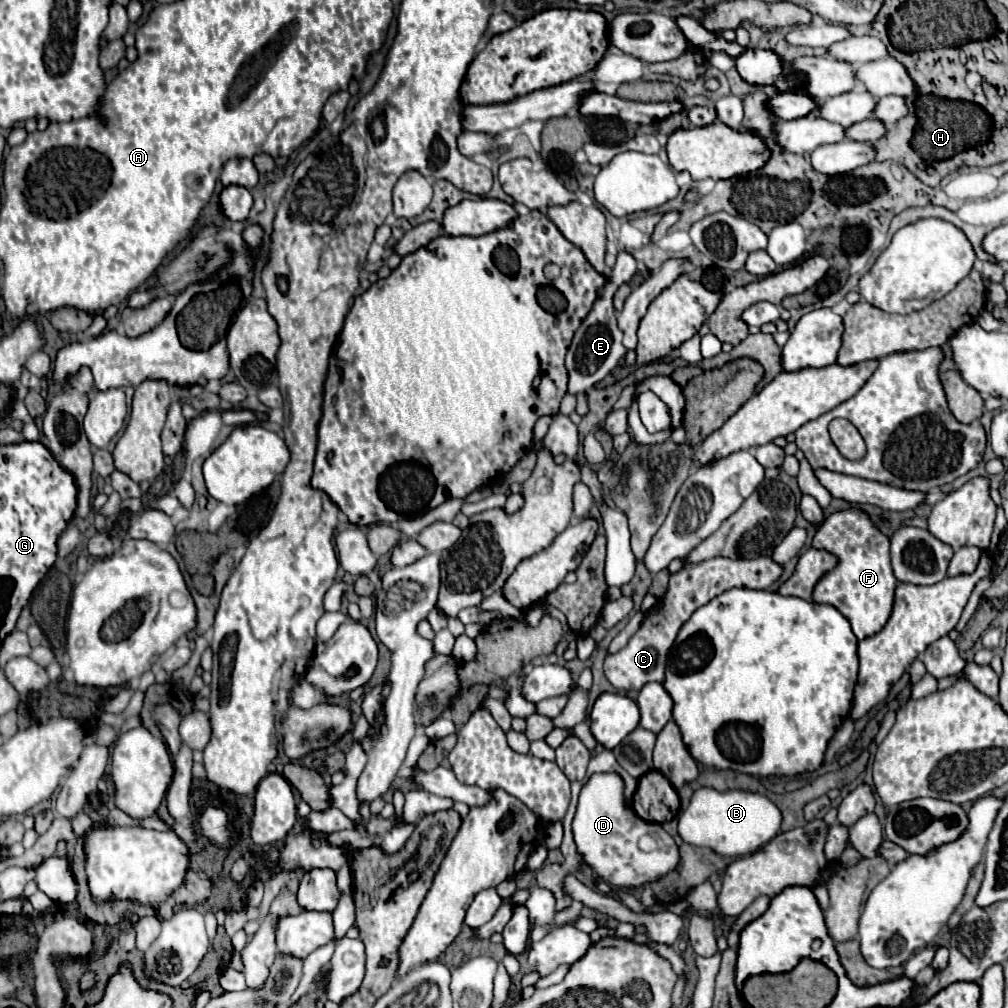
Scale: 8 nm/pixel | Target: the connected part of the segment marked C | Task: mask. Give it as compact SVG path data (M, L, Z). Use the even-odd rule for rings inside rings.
M715 556L703 562L683 562L683 568L677 574L671 574L669 588L661 600L645 614L639 630L631 636L625 648L605 658L605 676L619 690L641 690L647 682L665 682L665 666L669 650L681 630L681 626L691 618L691 614L711 602L715 596L723 594L729 588L769 588L783 574L783 566L777 564L771 556L759 558L723 558Z

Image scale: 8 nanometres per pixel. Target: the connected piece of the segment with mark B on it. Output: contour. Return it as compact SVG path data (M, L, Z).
M699 788L687 810L679 814L679 836L687 844L713 848L721 856L745 856L759 850L777 836L779 826L781 812L769 798L741 790L717 792L713 788Z

